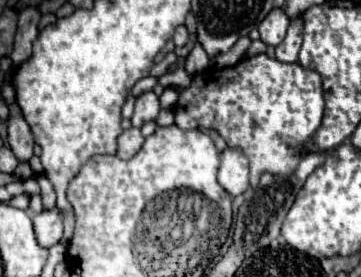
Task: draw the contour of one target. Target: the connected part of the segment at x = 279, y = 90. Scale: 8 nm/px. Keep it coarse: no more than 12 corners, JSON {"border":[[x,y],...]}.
{"border":[[266,54],[176,88],[176,126],[214,128],[288,176],[324,112],[320,74]]}

